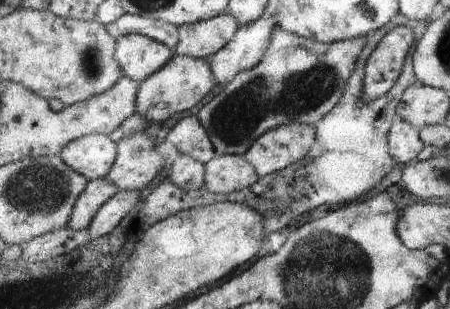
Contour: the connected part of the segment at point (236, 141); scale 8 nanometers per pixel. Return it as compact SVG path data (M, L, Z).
M276 27L264 60L256 68L236 75L227 87L223 87L225 91L217 94L197 113L219 157L244 156L263 134L285 124L309 124L317 129L317 125L323 123L323 119L327 119L327 115L339 103L367 42L368 39L363 36L344 42L322 44Z

